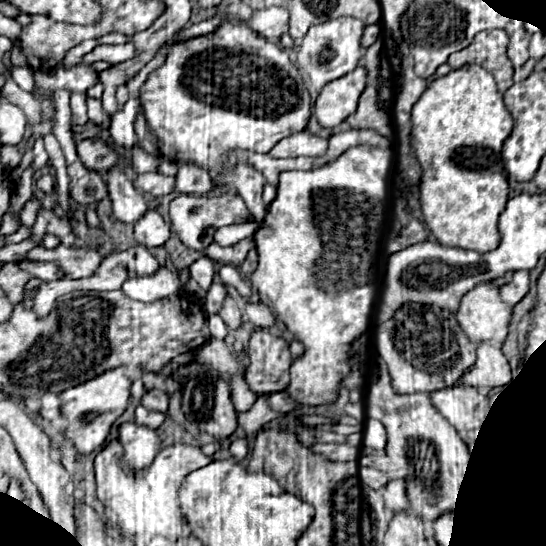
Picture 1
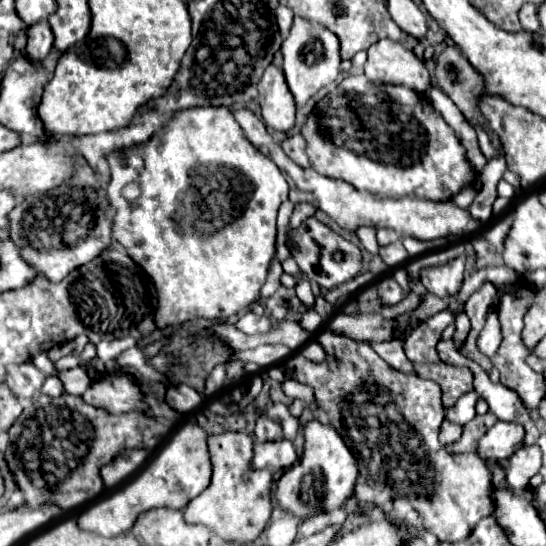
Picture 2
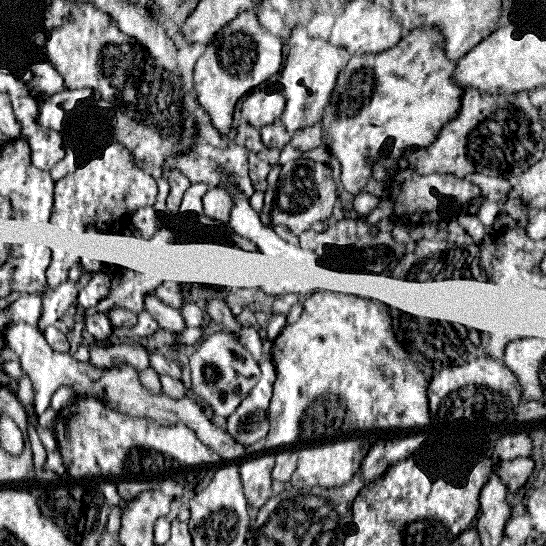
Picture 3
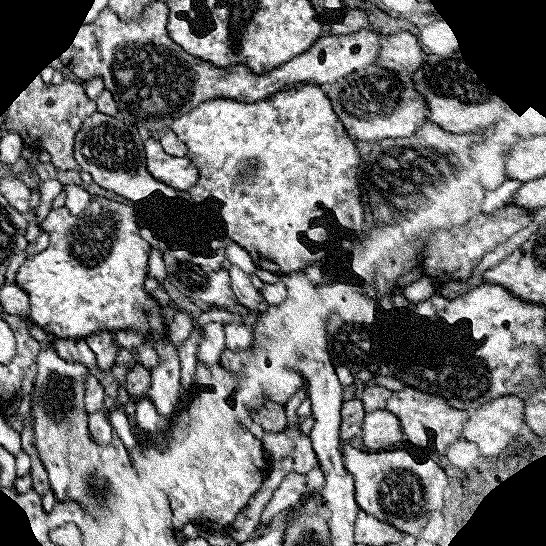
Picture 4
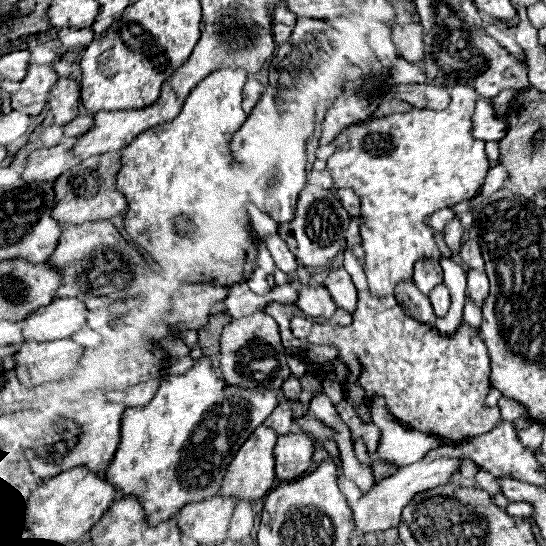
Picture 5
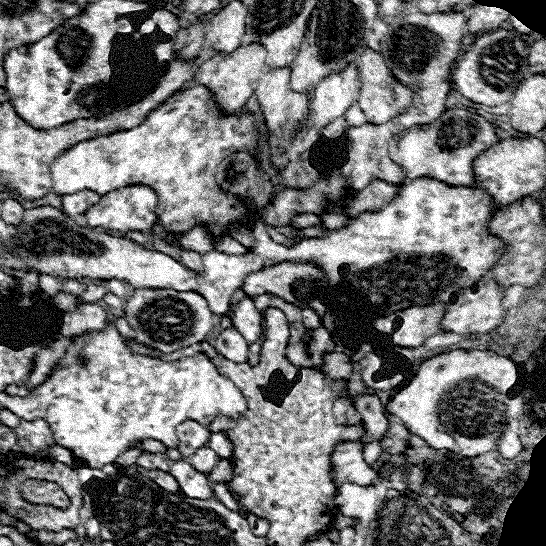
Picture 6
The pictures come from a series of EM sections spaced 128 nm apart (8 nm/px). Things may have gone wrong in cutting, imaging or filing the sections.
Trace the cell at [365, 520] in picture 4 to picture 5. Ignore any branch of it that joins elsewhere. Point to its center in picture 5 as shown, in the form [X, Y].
[380, 509]

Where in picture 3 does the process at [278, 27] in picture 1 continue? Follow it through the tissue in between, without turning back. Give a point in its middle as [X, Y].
[136, 538]

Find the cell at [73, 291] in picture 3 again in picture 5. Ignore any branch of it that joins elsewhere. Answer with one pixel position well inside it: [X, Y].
[471, 316]

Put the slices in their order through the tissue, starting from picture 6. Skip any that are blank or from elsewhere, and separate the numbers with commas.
6, 5, 4, 3, 2, 1

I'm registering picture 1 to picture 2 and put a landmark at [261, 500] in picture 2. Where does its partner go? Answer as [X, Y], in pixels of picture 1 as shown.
[119, 471]

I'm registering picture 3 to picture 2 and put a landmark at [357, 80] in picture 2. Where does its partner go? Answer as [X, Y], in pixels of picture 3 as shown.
[174, 500]

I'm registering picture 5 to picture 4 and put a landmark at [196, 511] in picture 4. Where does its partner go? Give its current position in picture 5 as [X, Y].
[472, 397]

